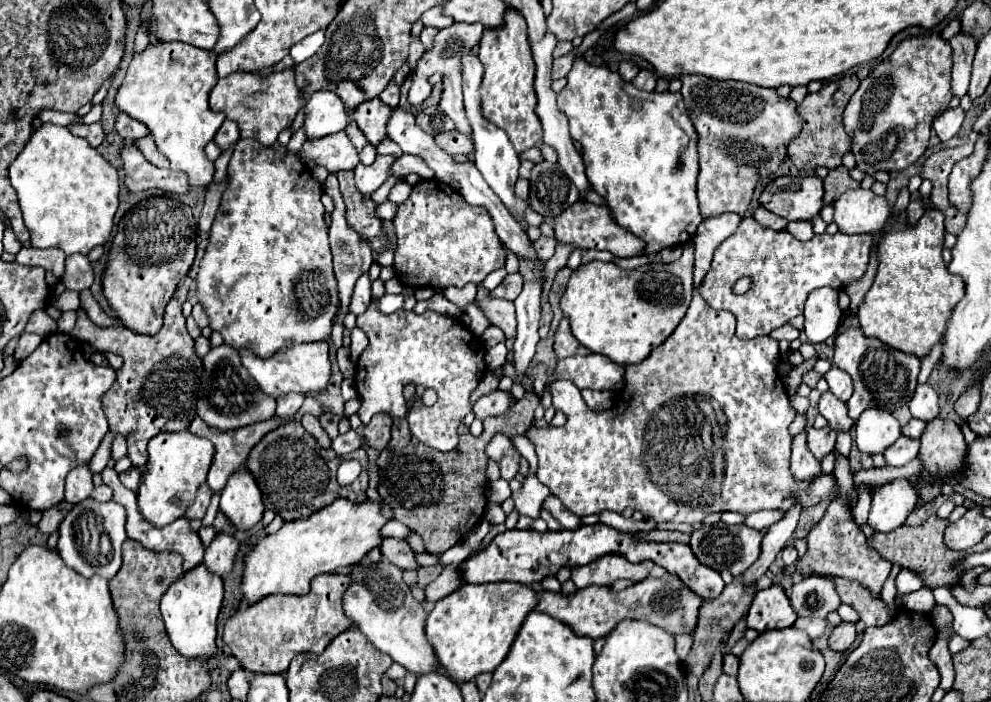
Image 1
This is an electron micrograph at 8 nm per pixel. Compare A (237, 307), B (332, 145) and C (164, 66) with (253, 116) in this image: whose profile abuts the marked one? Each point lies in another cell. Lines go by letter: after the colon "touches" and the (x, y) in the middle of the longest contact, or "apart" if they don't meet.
A: touches (258, 141)
B: apart
C: touches (208, 102)

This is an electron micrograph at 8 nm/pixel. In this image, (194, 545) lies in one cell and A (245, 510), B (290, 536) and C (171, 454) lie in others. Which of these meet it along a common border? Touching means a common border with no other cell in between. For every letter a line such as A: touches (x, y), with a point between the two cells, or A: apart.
A: apart
B: apart
C: touches (146, 519)

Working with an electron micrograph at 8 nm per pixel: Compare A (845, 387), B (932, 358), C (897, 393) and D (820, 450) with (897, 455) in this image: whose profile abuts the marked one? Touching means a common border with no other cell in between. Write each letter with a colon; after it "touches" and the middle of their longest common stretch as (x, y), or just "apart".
A: apart
B: apart
C: apart
D: apart

